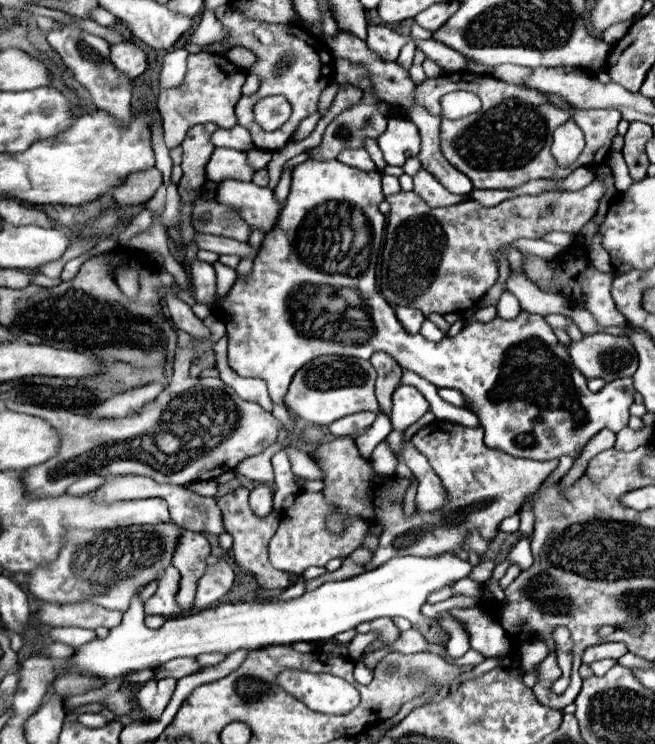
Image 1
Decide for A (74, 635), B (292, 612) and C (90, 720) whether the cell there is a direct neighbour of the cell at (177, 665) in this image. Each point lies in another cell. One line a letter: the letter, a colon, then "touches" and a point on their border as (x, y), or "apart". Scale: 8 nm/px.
A: apart
B: touches (175, 658)
C: apart

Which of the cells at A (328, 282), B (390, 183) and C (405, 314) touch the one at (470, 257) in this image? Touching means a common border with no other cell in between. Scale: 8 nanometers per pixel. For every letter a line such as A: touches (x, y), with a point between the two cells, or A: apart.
A: touches (384, 297)
B: touches (392, 193)
C: touches (412, 307)

